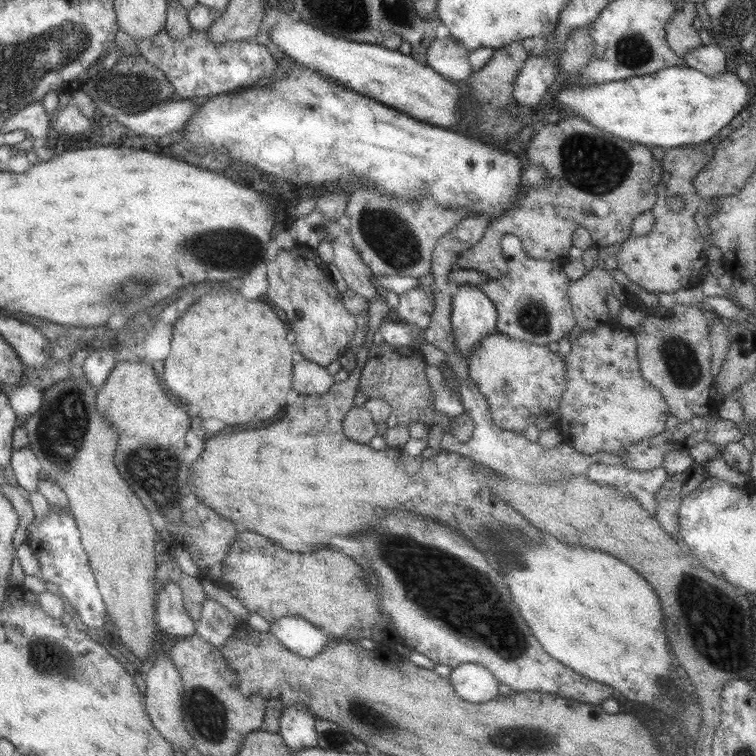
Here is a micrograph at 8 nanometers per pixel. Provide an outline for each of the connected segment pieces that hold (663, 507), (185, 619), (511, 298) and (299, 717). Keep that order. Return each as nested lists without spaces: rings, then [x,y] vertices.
[[[694,462],[692,468],[685,471],[668,474],[668,479],[657,490],[655,517],[659,526],[673,539],[678,532],[678,505],[680,499],[689,494],[703,478],[709,474],[705,466]]]
[[[174,582],[160,586],[157,598],[156,624],[159,631],[170,634],[173,639],[189,639],[195,634],[195,622],[186,615],[181,589]]]
[[[503,234],[499,238],[499,246],[507,272],[501,278],[476,285],[496,308],[496,330],[515,340],[541,346],[566,337],[576,325],[576,320],[567,294],[571,281],[564,273],[561,262],[527,256],[514,234]]]
[[[293,705],[282,709],[278,733],[291,752],[318,745],[314,719],[303,706]]]

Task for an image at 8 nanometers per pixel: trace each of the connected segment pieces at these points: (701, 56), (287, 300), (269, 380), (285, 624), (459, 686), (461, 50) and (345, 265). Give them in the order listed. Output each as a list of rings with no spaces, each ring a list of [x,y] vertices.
[[[706,42],[699,48],[686,52],[683,60],[687,67],[694,68],[711,78],[715,78],[726,71],[725,54],[715,44],[707,44]]]
[[[304,243],[296,244],[290,250],[278,248],[275,258],[265,261],[268,282],[265,300],[285,312],[285,318],[291,324],[291,330],[296,338],[294,344],[303,358],[327,368],[333,360],[339,360],[341,354],[348,349],[356,329],[356,316],[343,307],[341,295],[329,278],[328,265],[319,259],[314,247]]]
[[[233,288],[228,290],[213,290],[213,292],[210,292],[210,295],[197,298],[193,302],[193,305],[191,305],[191,310],[183,312],[183,316],[178,318],[175,324],[172,324],[171,354],[163,360],[163,384],[167,386],[167,392],[171,396],[179,396],[179,400],[185,400],[187,404],[197,406],[199,408],[199,418],[219,418],[223,424],[245,424],[245,422],[251,422],[251,420],[267,420],[267,418],[273,418],[277,414],[280,416],[286,406],[285,396],[287,396],[287,392],[292,388],[292,344],[287,342],[285,332],[287,332],[285,324],[273,314],[273,310],[265,302],[255,299],[246,300]]]
[[[284,616],[271,622],[269,632],[285,649],[307,658],[315,656],[331,638],[313,624],[307,624],[303,618],[297,616],[289,616],[289,618]]]
[[[464,663],[451,669],[448,681],[459,698],[467,702],[485,703],[497,697],[498,680],[479,664]]]
[[[449,36],[441,40],[432,39],[427,47],[426,61],[429,68],[453,82],[467,80],[472,71],[468,50]]]
[[[337,240],[332,241],[332,262],[339,269],[347,288],[368,302],[380,296],[373,280],[365,275],[366,265],[351,251],[351,246],[343,246]]]

